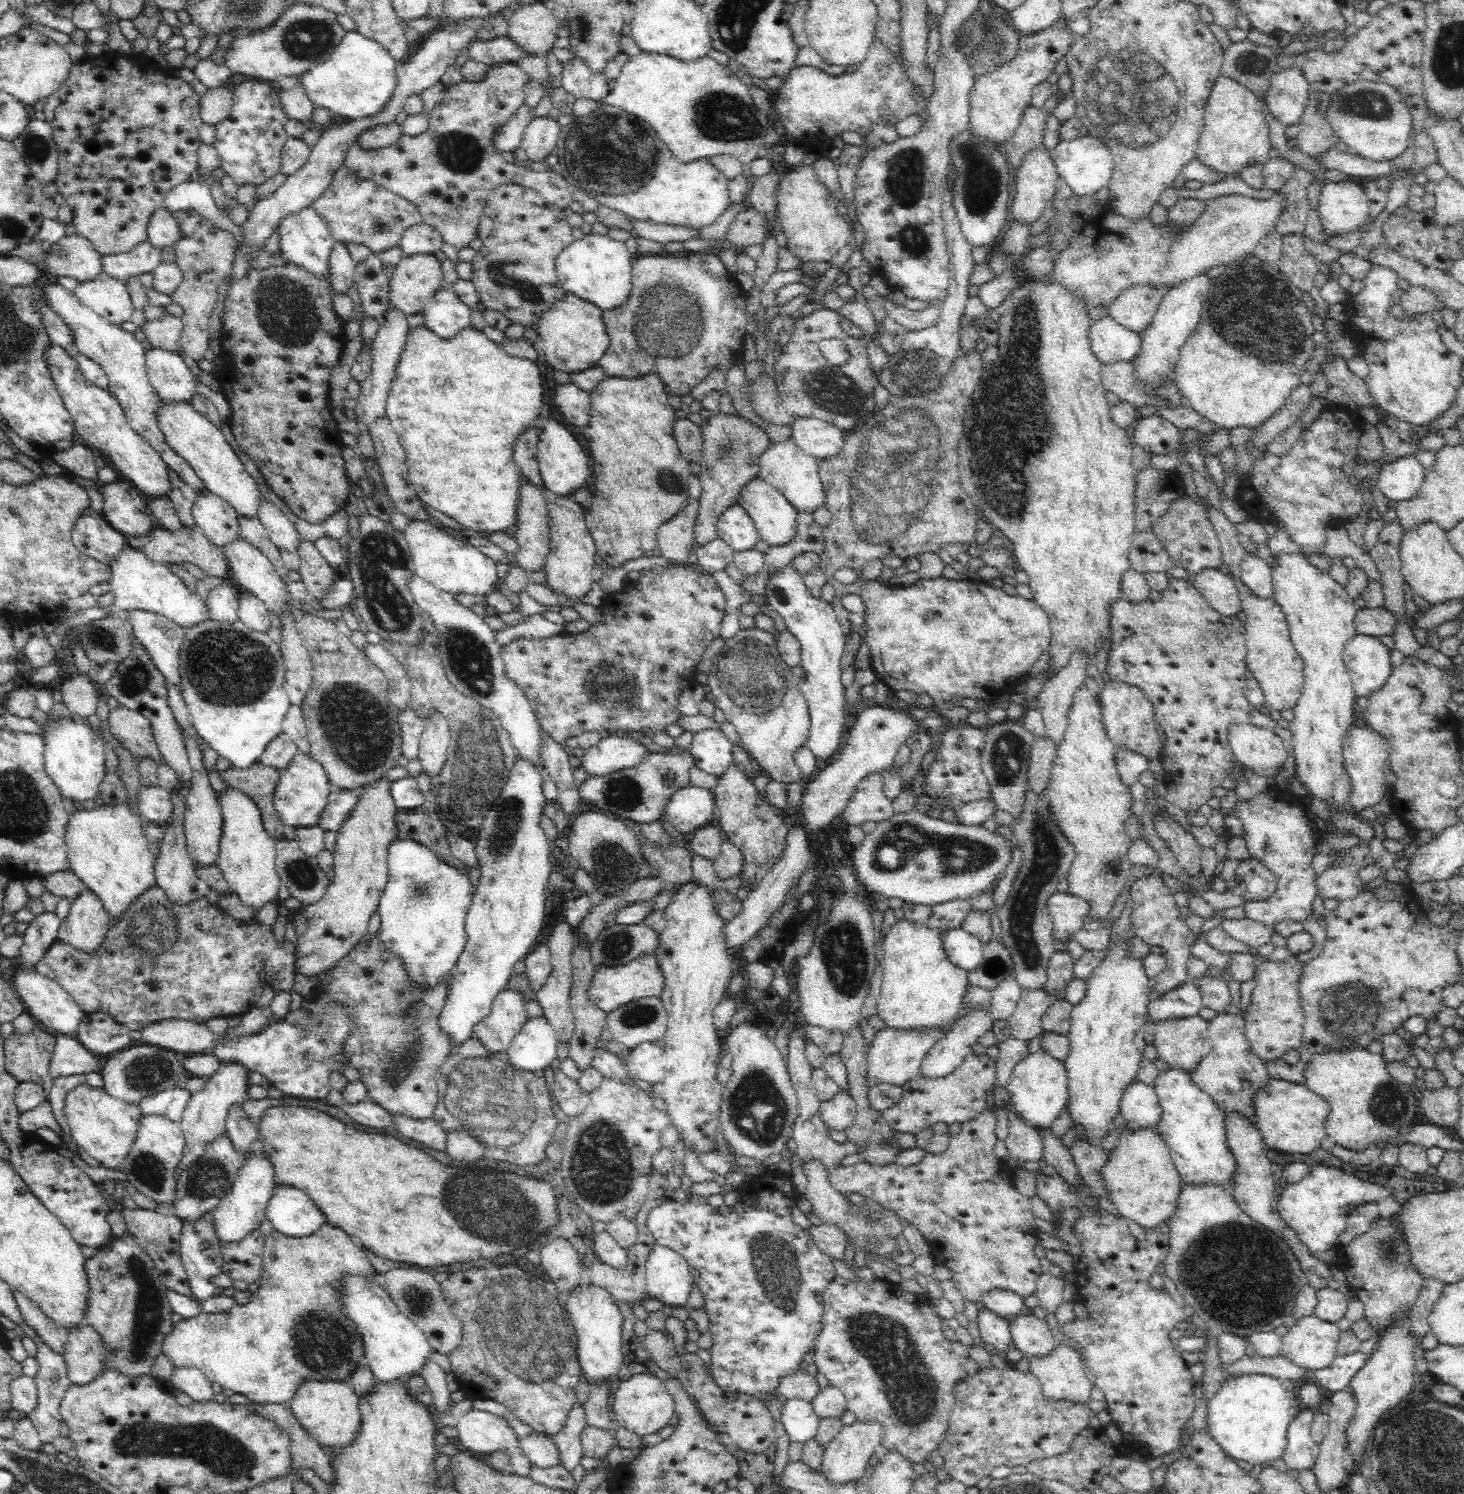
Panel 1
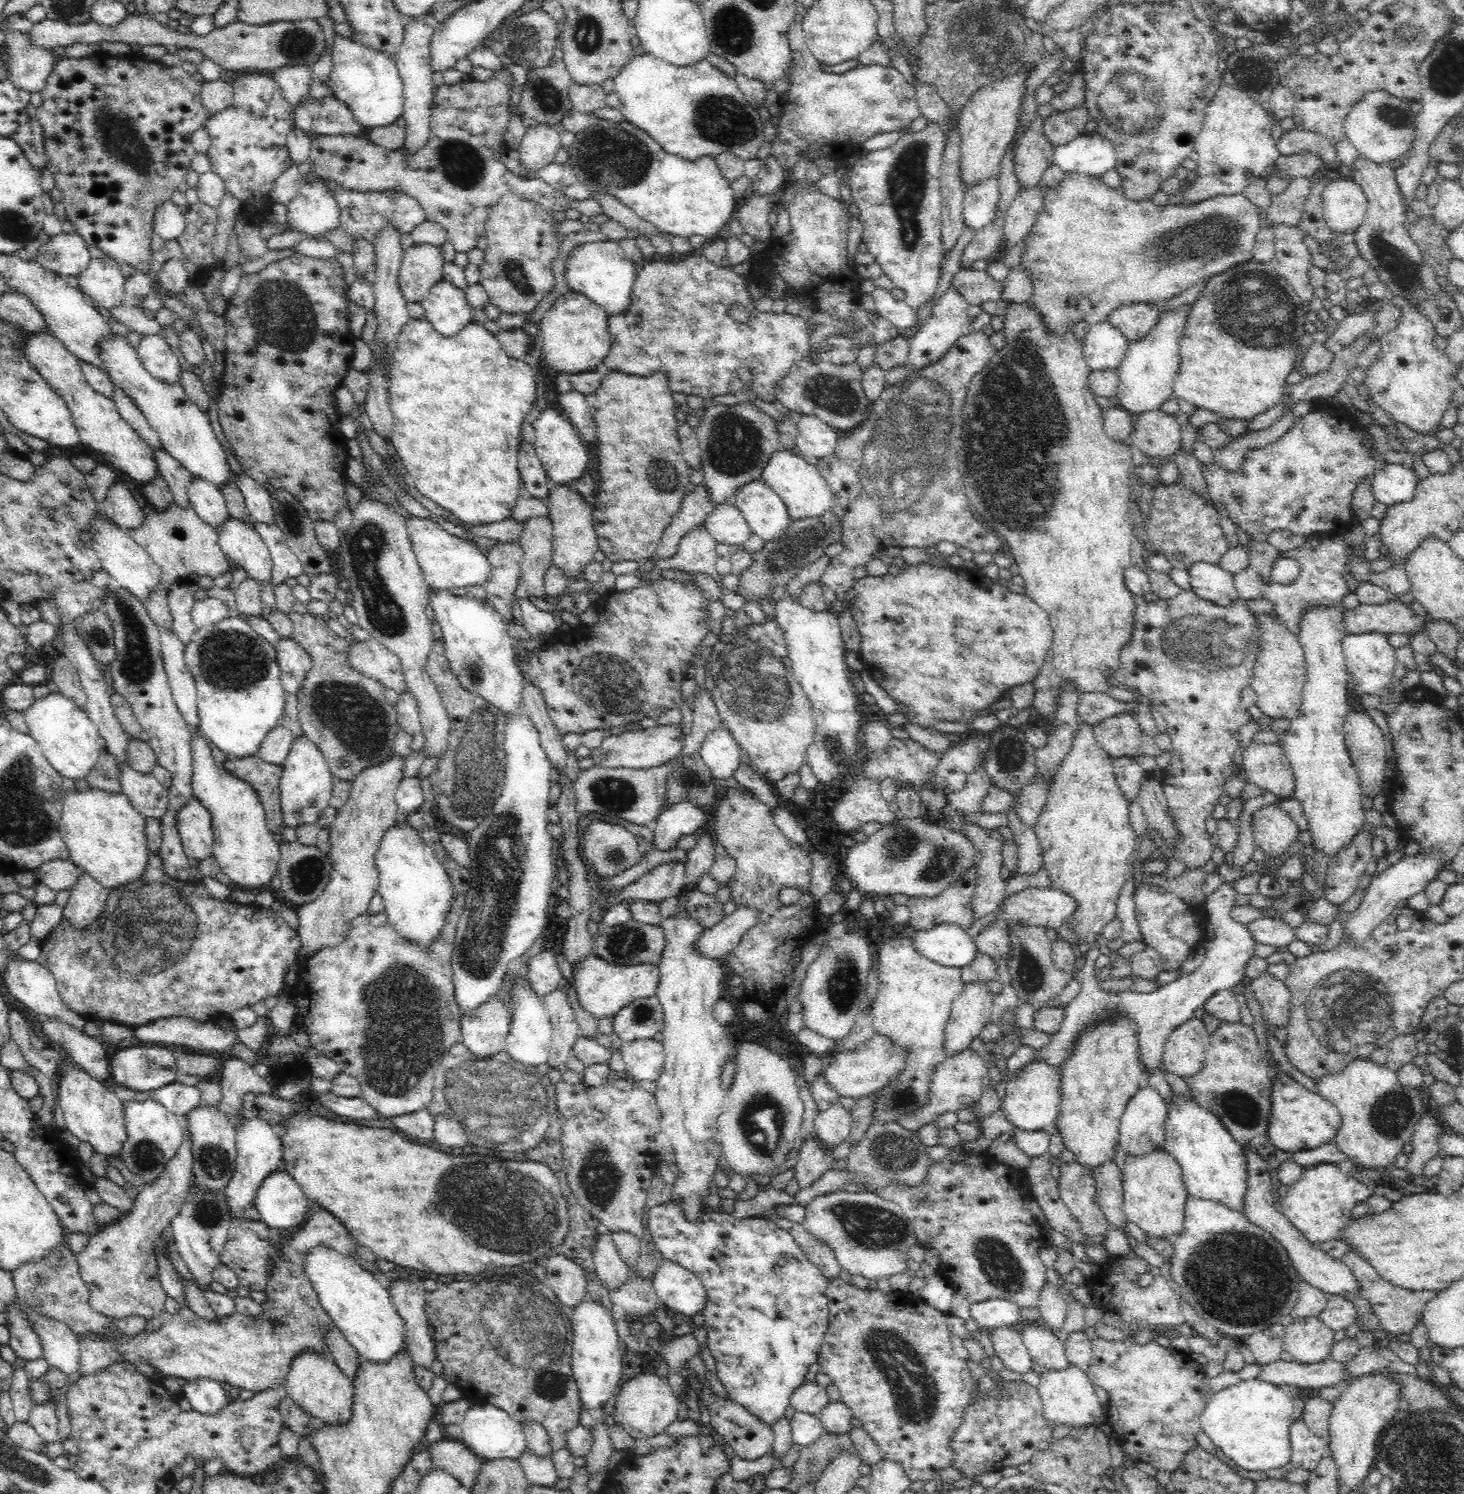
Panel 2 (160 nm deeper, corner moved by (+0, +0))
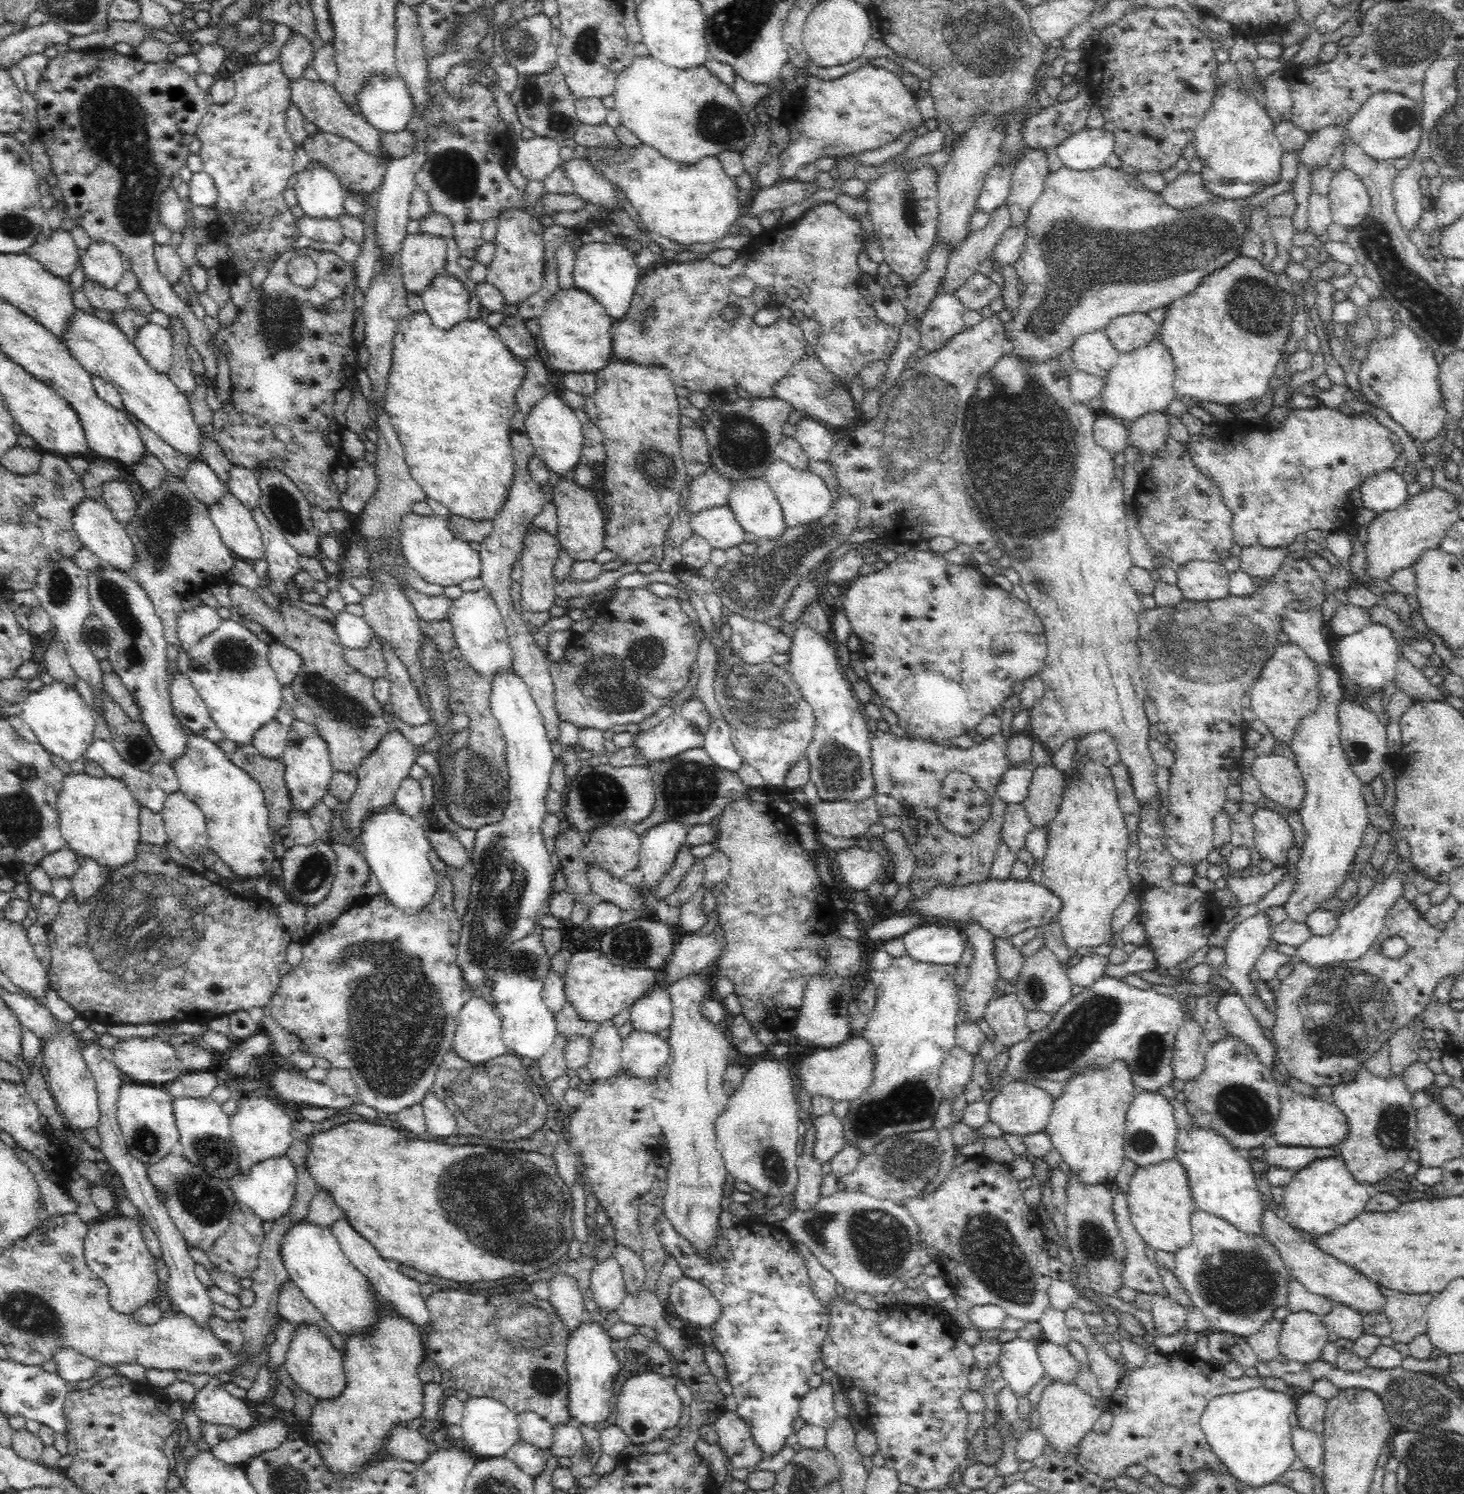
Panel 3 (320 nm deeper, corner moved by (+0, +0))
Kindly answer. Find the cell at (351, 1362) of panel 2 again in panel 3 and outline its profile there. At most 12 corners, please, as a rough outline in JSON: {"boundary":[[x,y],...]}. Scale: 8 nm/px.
{"boundary":[[292,1281],[282,1284],[277,1314],[295,1327],[313,1326],[340,1353],[344,1336]]}

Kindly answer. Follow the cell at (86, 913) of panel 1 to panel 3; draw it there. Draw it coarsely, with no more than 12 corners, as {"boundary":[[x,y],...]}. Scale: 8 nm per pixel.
{"boundary":[[89,859],[72,876],[72,896],[83,906],[110,872]]}

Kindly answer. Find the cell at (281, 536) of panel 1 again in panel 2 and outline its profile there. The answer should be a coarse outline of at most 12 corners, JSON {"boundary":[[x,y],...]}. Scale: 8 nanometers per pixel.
{"boundary":[[245,474],[238,488],[256,523],[276,524],[272,496]]}

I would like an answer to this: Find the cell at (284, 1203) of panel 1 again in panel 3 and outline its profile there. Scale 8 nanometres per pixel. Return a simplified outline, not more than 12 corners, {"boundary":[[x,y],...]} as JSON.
{"boundary":[[285,1155],[227,1182],[262,1220],[287,1216],[296,1166]]}

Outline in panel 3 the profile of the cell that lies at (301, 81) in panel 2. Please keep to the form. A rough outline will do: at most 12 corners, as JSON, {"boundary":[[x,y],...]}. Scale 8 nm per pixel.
{"boundary":[[302,34],[290,36],[279,55],[289,84],[303,78],[313,45]]}

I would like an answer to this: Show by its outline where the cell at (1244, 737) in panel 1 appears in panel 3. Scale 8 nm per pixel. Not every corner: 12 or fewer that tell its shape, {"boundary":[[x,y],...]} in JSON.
{"boundary":[[1260,754],[1250,770],[1263,796],[1297,811],[1305,786],[1294,761]]}

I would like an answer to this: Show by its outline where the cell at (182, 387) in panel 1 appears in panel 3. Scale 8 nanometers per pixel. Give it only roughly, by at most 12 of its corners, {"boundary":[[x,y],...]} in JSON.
{"boundary":[[148,322],[133,343],[150,368],[167,374],[171,330]]}

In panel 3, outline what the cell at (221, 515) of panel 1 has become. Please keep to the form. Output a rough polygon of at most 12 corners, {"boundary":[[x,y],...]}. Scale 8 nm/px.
{"boundary":[[191,463],[183,482],[208,509],[225,494],[206,463]]}

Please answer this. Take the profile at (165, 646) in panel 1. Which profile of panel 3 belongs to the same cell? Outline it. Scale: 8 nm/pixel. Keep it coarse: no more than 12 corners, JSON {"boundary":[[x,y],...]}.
{"boundary":[[187,673],[169,680],[176,718],[215,744],[224,740]]}

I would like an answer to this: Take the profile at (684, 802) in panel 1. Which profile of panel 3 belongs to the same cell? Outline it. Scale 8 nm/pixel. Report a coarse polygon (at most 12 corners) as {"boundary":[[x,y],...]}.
{"boundary":[[667,820],[641,838],[646,894],[672,866],[691,829]]}

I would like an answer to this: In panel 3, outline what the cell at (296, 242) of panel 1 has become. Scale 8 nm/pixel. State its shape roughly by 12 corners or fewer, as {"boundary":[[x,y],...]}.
{"boundary":[[316,163],[293,189],[306,218],[338,220],[345,189]]}

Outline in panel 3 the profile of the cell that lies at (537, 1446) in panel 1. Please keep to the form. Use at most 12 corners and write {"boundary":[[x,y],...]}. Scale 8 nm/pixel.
{"boundary":[[532,1412],[517,1415],[521,1440],[552,1447],[555,1428]]}

